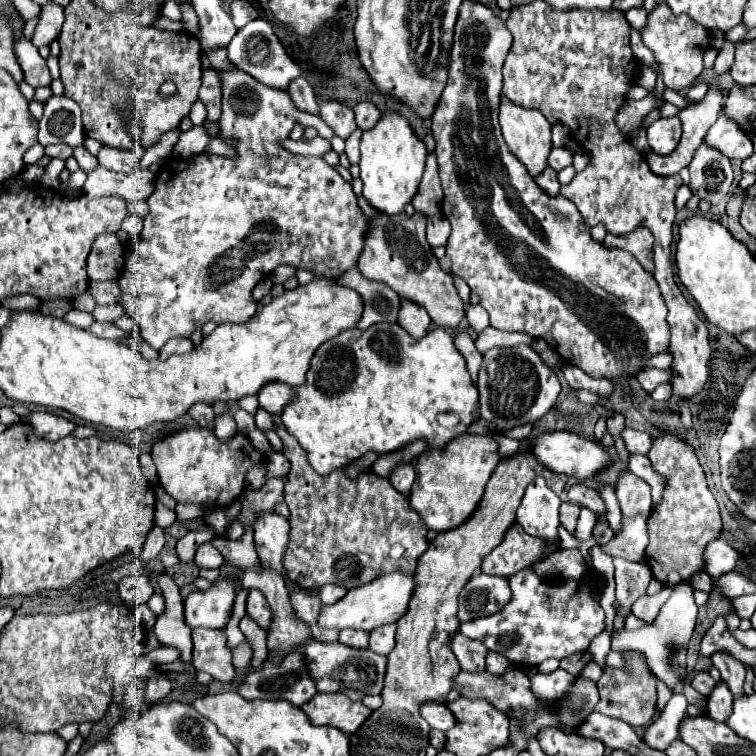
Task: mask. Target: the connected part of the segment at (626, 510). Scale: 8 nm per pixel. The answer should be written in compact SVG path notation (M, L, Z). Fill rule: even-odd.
M627 470L619 478L615 492L623 510L623 532L601 548L609 556L621 556L631 562L641 562L645 548L649 544L647 538L647 518L651 516L649 486Z

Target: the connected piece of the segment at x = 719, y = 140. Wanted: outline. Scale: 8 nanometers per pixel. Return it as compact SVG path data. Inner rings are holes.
M721 114L717 118L717 122L709 130L705 142L729 158L745 160L753 154L753 146L751 146L751 140L747 138L747 134L743 130L739 130L739 126L735 122L731 122L731 118L727 118L725 114Z

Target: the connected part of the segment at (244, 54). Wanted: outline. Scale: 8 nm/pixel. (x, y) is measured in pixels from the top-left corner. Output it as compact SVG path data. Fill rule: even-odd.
M257 18L253 22L249 22L243 30L239 30L235 34L235 38L231 40L231 44L227 46L227 56L229 60L241 68L243 72L251 74L253 78L257 78L259 82L263 82L265 86L277 88L277 90L287 90L287 86L301 76L299 66L295 64L295 60L285 52L285 48L281 46L279 38L273 34L273 28L269 22Z

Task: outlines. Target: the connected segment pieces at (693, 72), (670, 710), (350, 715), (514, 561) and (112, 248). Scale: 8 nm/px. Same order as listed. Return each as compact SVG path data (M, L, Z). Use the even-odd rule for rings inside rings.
M661 4L649 14L649 22L641 36L645 46L653 50L667 88L681 92L697 82L699 74L703 72L703 52L709 48L709 32L703 26L693 22L687 14L675 16L667 4Z
M673 694L661 716L645 728L643 740L653 748L667 748L679 736L679 722L687 712L687 700L683 694Z
M315 694L311 702L303 706L303 712L315 726L335 726L345 734L353 734L371 716L371 710L361 702L353 702L345 694Z
M519 524L505 532L503 542L483 558L481 572L491 576L509 578L515 572L539 562L543 550L543 540L529 536Z
M103 234L93 242L87 258L89 280L117 280L123 272L125 258L121 242L115 234Z

